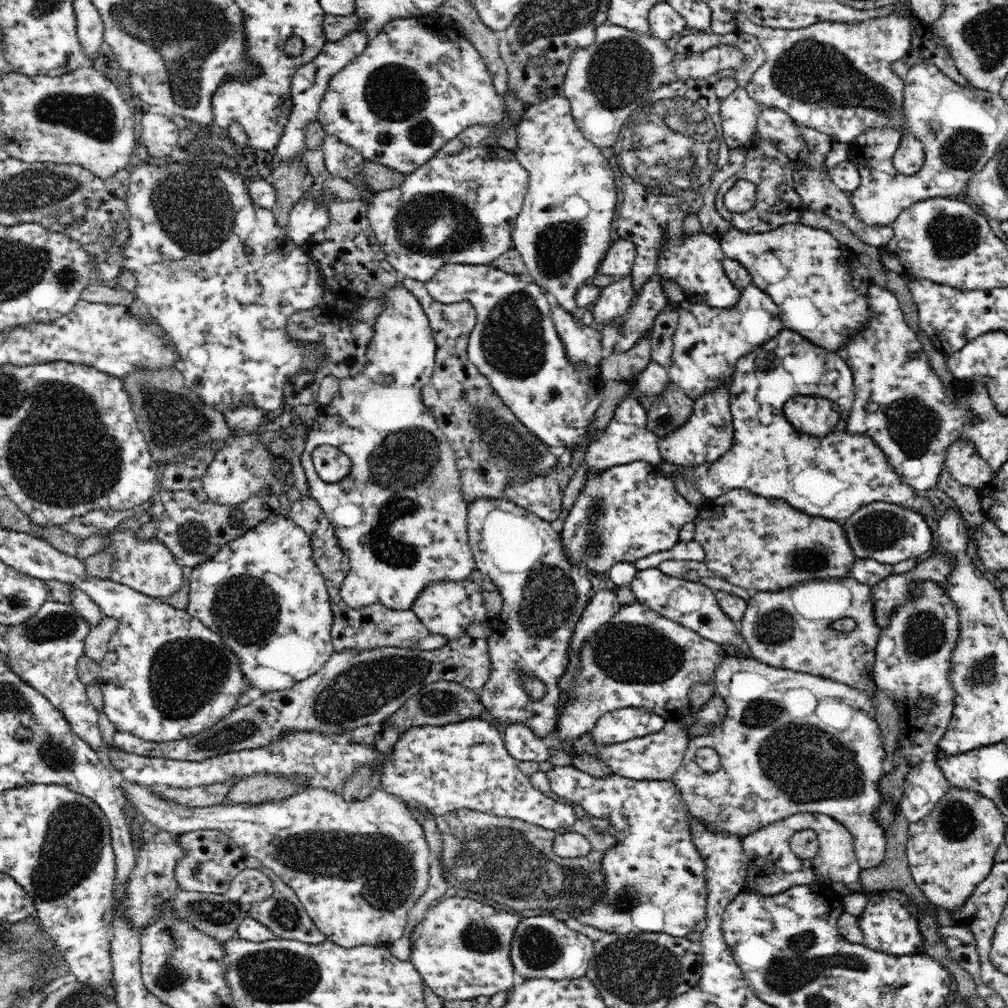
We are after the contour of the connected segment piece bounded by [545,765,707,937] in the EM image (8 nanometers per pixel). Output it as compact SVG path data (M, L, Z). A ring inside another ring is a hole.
M573 765L554 766L545 773L548 775L552 791L554 791L558 797L568 798L568 800L571 800L573 803L582 806L585 812L593 817L606 819L610 824L608 832L617 839L613 847L606 850L601 863L601 872L606 876L606 892L604 892L604 896L598 900L598 904L593 900L590 914L580 914L580 916L578 916L580 924L618 934L656 932L670 934L674 937L693 935L692 927L694 924L700 922L700 920L706 916L707 888L704 880L705 864L700 852L696 849L696 845L692 842L692 837L689 836L686 802L685 799L681 797L681 792L674 784L674 781L634 781L631 778L621 777L614 773L612 773L610 777L596 778L588 776L588 773L580 772L580 770Z

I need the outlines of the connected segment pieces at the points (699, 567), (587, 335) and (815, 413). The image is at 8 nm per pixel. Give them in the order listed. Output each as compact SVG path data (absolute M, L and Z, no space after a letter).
M668 557L657 566L664 574L672 575L675 578L686 579L689 582L698 582L703 586L716 591L742 598L744 601L752 600L756 591L746 591L744 588L734 586L734 584L717 578L716 575L706 566L704 561L681 561L673 557Z
M547 293L555 329L566 345L566 353L572 361L596 366L604 357L600 344L600 331L592 329L576 319L566 308L560 306L553 294Z
M790 397L784 404L784 413L799 433L828 435L833 426L841 422L837 404L822 397Z

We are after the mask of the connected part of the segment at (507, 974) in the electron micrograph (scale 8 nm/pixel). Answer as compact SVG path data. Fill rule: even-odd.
M449 897L435 903L425 912L411 932L411 953L409 961L414 963L427 986L436 996L444 1000L464 1000L480 996L491 997L493 994L506 992L512 987L514 963L511 961L511 944L514 932L518 928L520 916L494 910L468 897Z

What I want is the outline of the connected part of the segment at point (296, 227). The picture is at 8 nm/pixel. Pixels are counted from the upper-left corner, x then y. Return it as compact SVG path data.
M304 197L292 207L284 231L292 242L303 246L316 232L324 230L329 222L327 210L328 208L322 206L318 208L312 200Z

